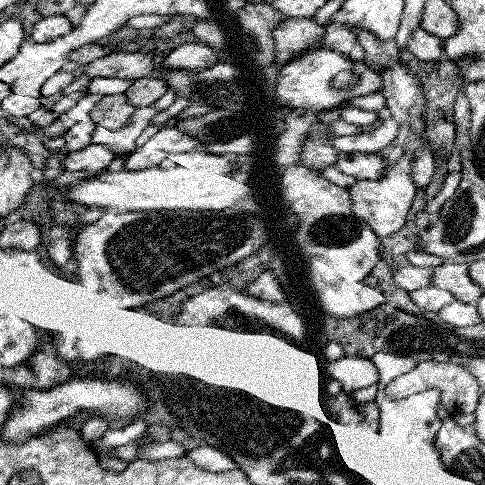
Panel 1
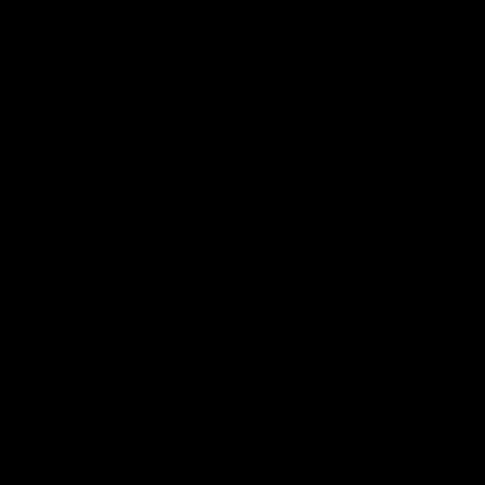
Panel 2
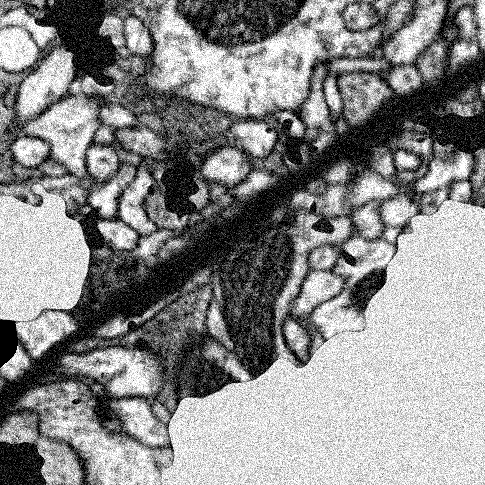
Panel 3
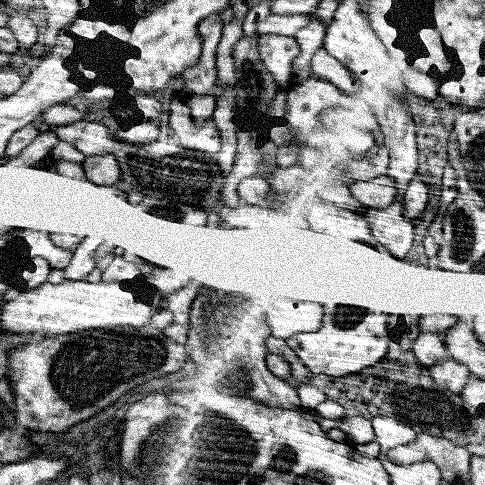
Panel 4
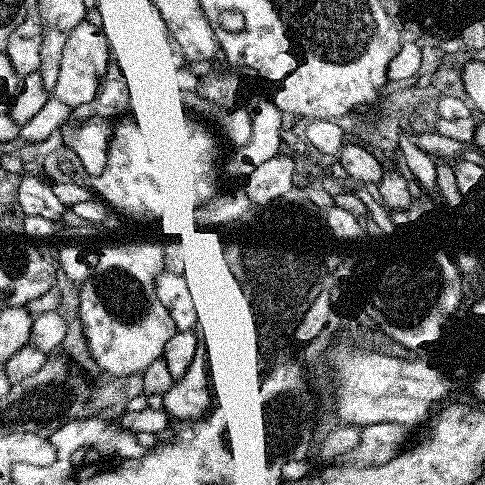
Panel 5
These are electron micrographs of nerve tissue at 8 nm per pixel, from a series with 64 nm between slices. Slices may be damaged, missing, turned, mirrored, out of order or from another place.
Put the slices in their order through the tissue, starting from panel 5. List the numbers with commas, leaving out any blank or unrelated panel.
5, 3, 1, 4

